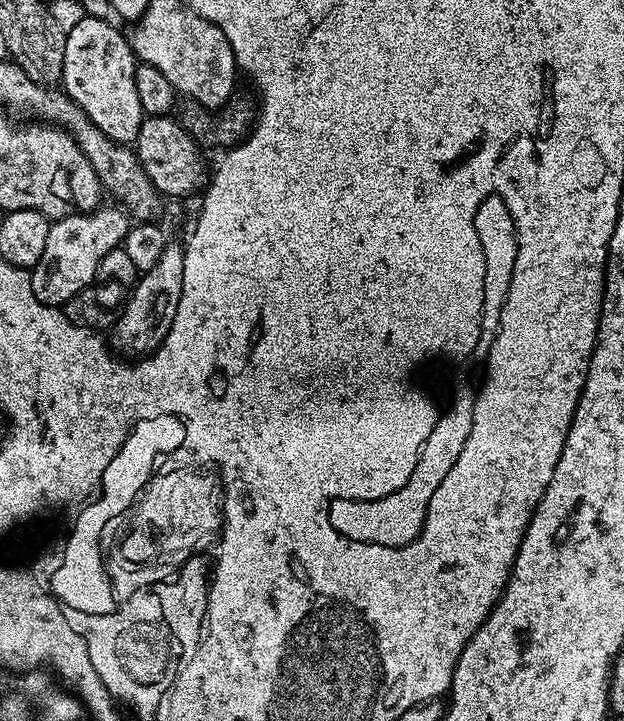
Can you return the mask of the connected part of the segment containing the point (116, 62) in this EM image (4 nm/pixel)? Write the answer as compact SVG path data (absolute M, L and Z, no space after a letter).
M86 14L65 38L65 62L62 63L62 88L106 138L116 144L135 145L145 113L138 100L135 70L138 65L127 35L112 24Z

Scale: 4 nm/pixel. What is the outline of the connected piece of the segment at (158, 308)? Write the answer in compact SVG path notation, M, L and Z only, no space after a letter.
M170 242L164 247L162 258L158 258L158 262L137 279L131 289L132 297L124 304L124 313L115 317L110 332L110 344L117 353L125 352L132 356L128 358L143 358L155 352L166 334L170 334L170 326L174 326L178 302L182 298L183 265L183 247L179 243L176 245L176 242Z

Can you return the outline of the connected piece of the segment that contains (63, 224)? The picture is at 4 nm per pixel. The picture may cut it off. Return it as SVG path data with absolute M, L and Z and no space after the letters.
M78 212L51 221L42 258L38 258L36 265L30 269L32 289L38 302L63 306L67 300L74 298L74 294L91 289L102 258L106 258L110 250L121 247L127 236L128 230L108 230L106 224L96 226L94 220L90 220L90 212Z

